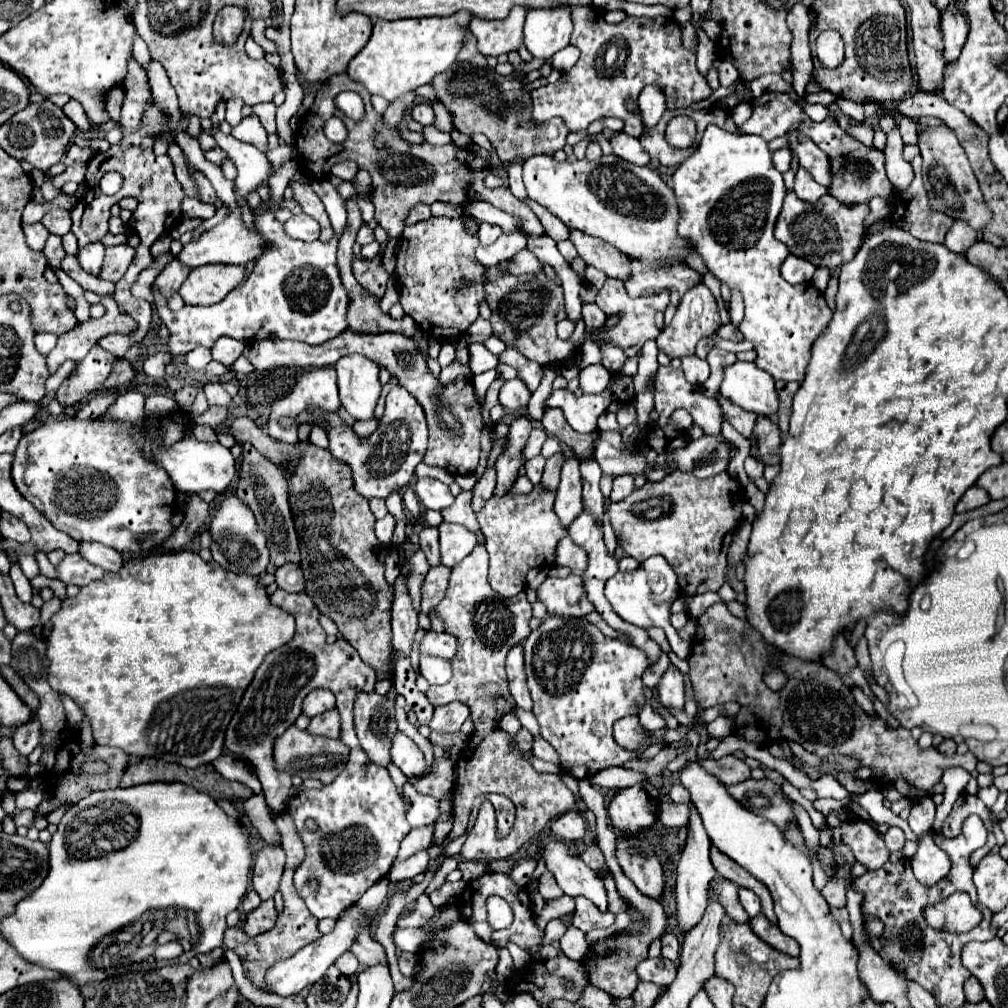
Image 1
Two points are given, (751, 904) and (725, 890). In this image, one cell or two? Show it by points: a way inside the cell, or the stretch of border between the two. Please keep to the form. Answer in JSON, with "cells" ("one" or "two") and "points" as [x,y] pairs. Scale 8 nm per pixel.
{"cells":"two","points":[[740,887],[740,902],[742,903],[744,910],[746,910],[749,919]]}

